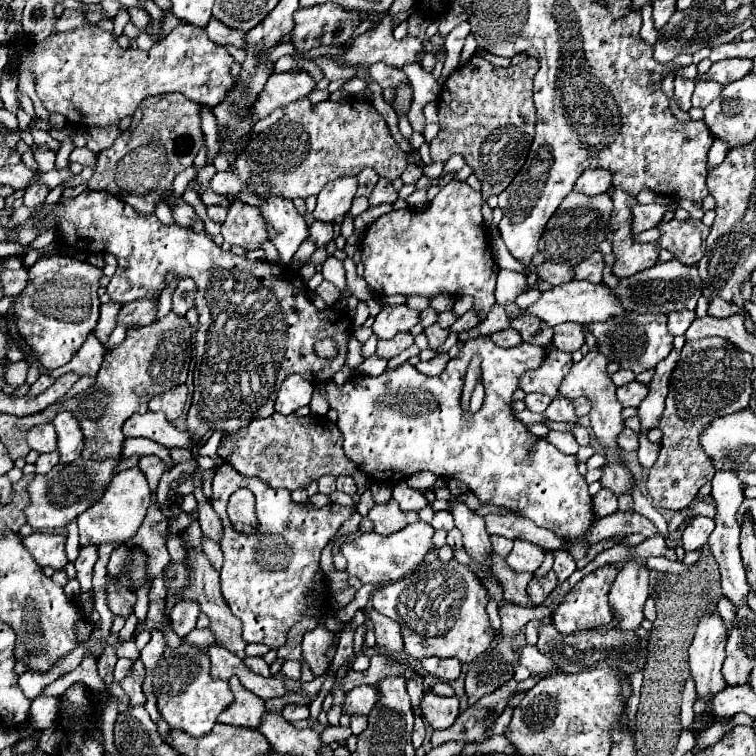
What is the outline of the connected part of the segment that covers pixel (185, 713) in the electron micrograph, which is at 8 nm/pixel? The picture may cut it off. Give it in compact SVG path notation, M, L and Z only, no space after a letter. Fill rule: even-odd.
M183 642L179 648L167 646L157 662L157 668L153 670L153 694L157 698L161 718L171 728L181 728L195 738L211 732L217 716L229 706L229 702L233 702L229 684L225 680L211 678L209 664L205 648Z

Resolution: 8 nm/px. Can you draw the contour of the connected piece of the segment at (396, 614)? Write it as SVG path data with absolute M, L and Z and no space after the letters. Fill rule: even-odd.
M437 558L431 564L419 566L413 574L377 588L371 596L371 606L379 614L401 624L403 654L411 660L453 656L463 664L469 664L483 654L497 636L485 612L487 598L481 590L481 582L477 582L477 576L469 566L459 564L455 558L449 562Z

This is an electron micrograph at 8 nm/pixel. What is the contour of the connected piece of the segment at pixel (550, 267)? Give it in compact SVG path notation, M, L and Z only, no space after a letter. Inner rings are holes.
M543 262L541 266L535 268L537 276L553 286L559 286L561 282L569 282L569 268L571 266L565 266L565 264L553 264L553 262Z

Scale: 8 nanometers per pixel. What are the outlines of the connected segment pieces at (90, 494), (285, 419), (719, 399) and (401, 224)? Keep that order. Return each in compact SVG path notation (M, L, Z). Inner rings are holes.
M107 458L105 462L99 460L73 460L69 464L57 464L47 474L35 474L33 482L29 484L29 504L25 508L25 520L33 530L55 530L67 526L73 518L85 512L93 500L99 500L105 488L111 482L111 474L119 460Z
M275 412L269 418L253 420L234 435L224 434L217 454L241 476L255 476L271 488L285 488L289 492L307 488L309 482L319 480L325 474L341 476L355 470L355 466L343 452L341 432L337 430L337 426L329 418L315 414L297 418L295 414L283 416Z
M701 338L685 342L681 358L669 380L669 394L665 398L665 412L661 416L661 454L657 466L649 472L647 490L655 506L665 510L683 510L695 498L699 488L713 480L713 464L697 444L697 434L717 416L743 410L751 396L753 356L737 350L725 338Z
M451 180L445 188L439 190L439 194L433 198L433 202L423 212L415 212L411 208L405 210L393 210L389 214L383 214L379 220L369 224L369 228L363 234L361 240L361 262L365 266L365 282L379 294L379 296L391 296L391 294L405 294L405 296L437 296L437 294L453 294L453 296L473 296L477 310L481 310L483 316L491 310L495 304L493 290L495 290L495 278L499 272L499 266L495 264L489 244L485 240L485 228L483 228L483 216L481 216L481 192L475 192L469 188L467 182Z

